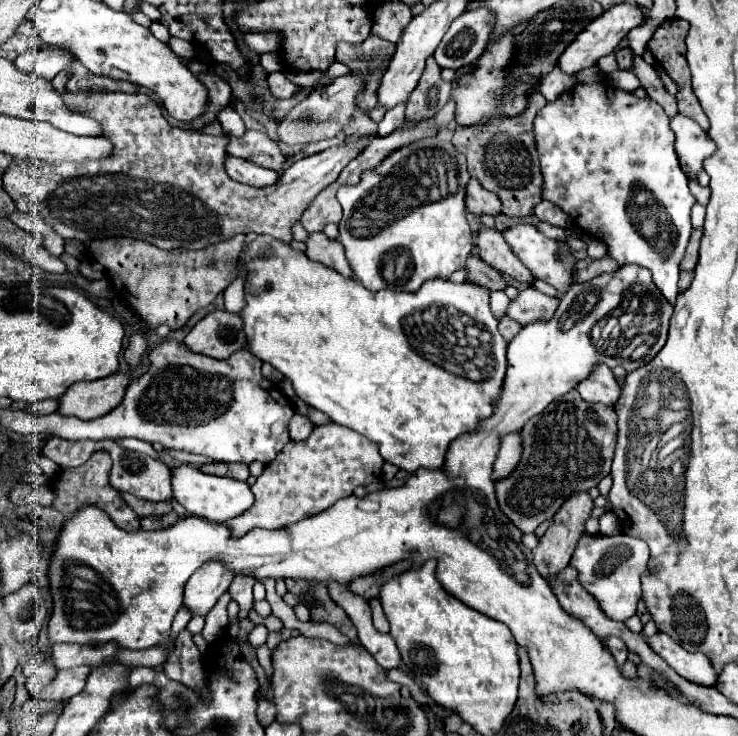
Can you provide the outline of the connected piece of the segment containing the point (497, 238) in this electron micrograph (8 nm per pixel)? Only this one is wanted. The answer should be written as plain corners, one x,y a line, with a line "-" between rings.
480,224
476,234
476,246
478,246
480,258
486,264
490,264
492,268
496,268
498,272
506,276
532,284
534,280
532,274
528,274
526,266
514,256
514,252
508,248
508,244
504,242
502,234
496,228
486,228
484,224

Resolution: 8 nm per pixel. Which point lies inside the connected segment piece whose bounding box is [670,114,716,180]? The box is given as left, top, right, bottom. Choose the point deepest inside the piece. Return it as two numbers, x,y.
693,145

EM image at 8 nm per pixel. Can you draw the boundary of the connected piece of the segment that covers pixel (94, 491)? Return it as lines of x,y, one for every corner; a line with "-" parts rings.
100,450
100,452
94,452
92,458
86,464
82,464
82,466
78,466
78,468
64,468
64,470
56,472
54,478
52,478
52,492
54,492
52,508
56,508
64,516
72,516
76,512
76,508
80,508
84,504
94,504
100,510
104,510
118,528
128,530
128,532
138,530
140,522
138,522
136,512
132,512
132,508
128,508
128,504
124,502
122,494
116,488
112,488
110,482
108,482
110,468
112,468
112,460
110,460
108,452

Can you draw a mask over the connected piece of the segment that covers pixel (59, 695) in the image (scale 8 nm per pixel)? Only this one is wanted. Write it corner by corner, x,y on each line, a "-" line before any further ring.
88,666
60,670
58,676
42,690
42,700
70,700
84,688
88,674
90,674

